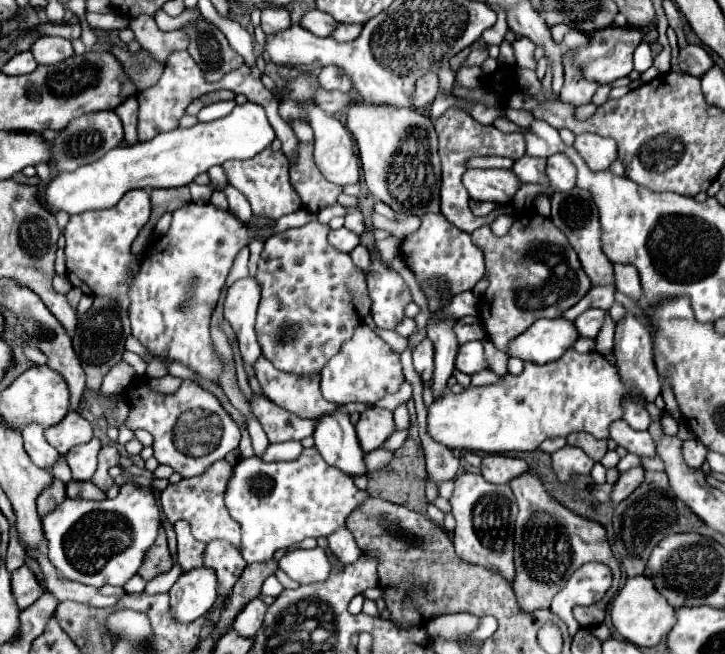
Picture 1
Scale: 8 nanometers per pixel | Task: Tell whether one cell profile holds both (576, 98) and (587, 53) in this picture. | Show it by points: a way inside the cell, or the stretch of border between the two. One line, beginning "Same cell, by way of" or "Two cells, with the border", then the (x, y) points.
Two cells, with the border (570, 50), (573, 56), (573, 65), (577, 68), (577, 71), (582, 73), (586, 80), (599, 85)

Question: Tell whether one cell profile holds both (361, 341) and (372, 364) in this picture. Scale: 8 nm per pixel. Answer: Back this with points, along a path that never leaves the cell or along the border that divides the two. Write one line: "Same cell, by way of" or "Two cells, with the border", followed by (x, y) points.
Same cell, by way of (371, 353)

